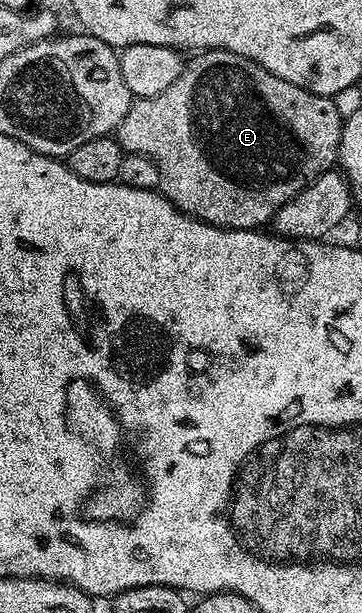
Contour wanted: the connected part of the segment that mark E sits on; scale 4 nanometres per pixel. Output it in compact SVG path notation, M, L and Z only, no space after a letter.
M208 49L187 60L184 71L178 77L178 81L174 81L174 85L170 85L170 89L162 89L162 93L158 93L158 97L136 99L130 105L126 117L122 117L119 127L114 132L114 138L127 154L145 155L158 165L158 177L160 178L158 190L183 215L188 215L192 219L200 219L215 227L228 227L231 231L250 231L263 228L265 226L263 223L271 224L275 220L278 209L282 209L282 205L286 205L286 201L290 201L295 195L302 193L302 189L309 187L318 176L333 170L340 154L340 138L344 128L342 111L340 115L336 103L335 98L315 95L290 81L282 81L282 77L274 77L274 73L270 73L270 69L262 69L262 65L258 65L246 57L223 49Z

